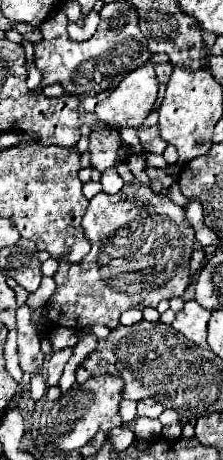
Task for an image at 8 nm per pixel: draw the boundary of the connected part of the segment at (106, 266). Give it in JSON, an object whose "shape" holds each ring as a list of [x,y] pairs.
{"shape":[[[134,179],[132,183],[124,183],[124,187],[120,189],[120,193],[116,195],[106,195],[106,193],[98,193],[90,205],[88,205],[88,211],[82,219],[82,227],[84,227],[84,237],[90,241],[92,249],[90,253],[80,261],[80,263],[70,263],[66,259],[60,259],[60,267],[54,275],[54,281],[56,281],[56,291],[54,295],[48,299],[46,303],[46,317],[50,321],[52,327],[70,327],[70,329],[76,329],[76,331],[86,331],[94,325],[106,325],[108,329],[116,329],[120,325],[120,315],[126,311],[126,309],[146,309],[146,307],[156,307],[162,299],[172,299],[172,297],[180,297],[188,283],[190,283],[190,257],[192,257],[192,245],[194,245],[194,229],[192,225],[186,221],[186,211],[184,207],[176,205],[168,195],[164,193],[154,193],[150,185],[146,183],[140,183],[138,179]]]}

